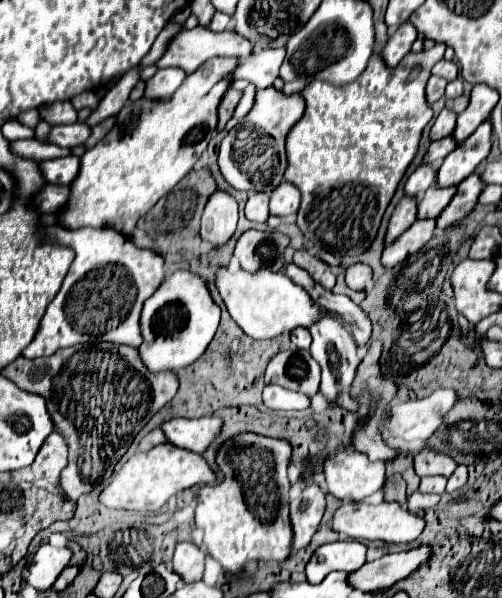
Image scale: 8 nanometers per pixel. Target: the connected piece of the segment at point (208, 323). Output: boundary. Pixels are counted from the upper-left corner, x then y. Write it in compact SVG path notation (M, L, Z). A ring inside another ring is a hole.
M177 270L165 282L161 282L155 294L145 300L143 314L143 344L137 350L149 372L179 372L181 368L193 364L203 356L219 326L219 306L213 302L205 280L185 270Z

